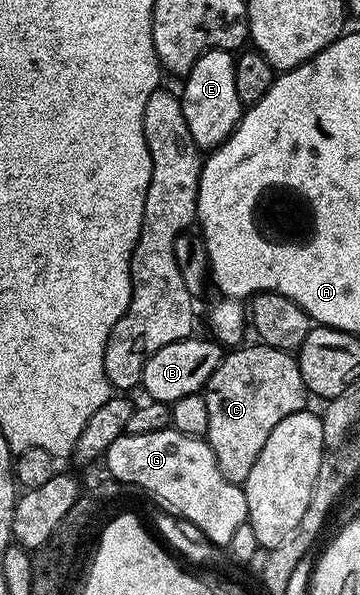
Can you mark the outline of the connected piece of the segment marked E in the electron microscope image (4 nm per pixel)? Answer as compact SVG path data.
M209 50L196 60L196 64L186 75L186 82L180 89L184 120L188 120L188 132L196 140L199 150L209 152L221 142L230 138L230 133L238 127L244 107L240 96L236 96L235 55L228 50Z

